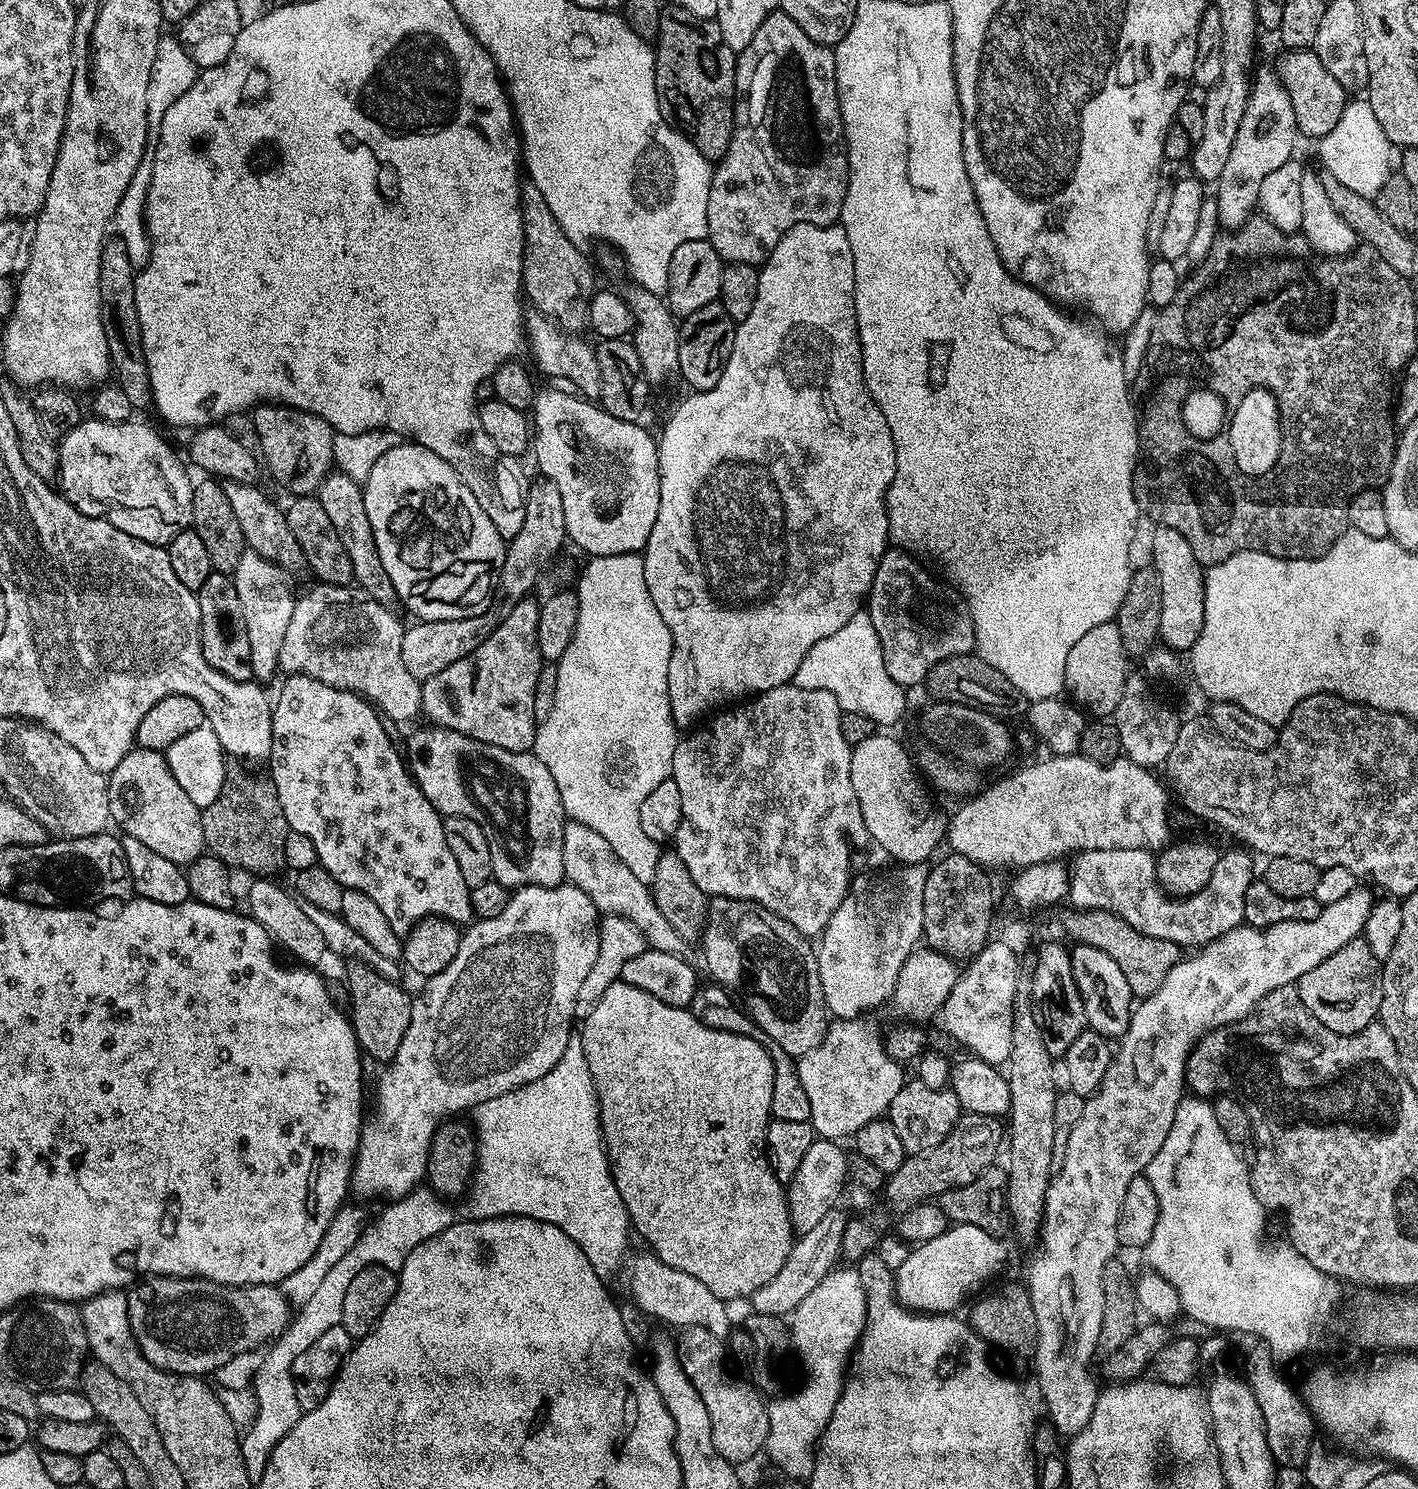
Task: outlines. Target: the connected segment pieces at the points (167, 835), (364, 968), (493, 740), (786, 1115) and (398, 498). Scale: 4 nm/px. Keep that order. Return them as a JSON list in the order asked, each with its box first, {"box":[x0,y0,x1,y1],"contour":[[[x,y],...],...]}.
[{"box":[107,747,206,866],"contour":[[[133,747],[131,752],[124,755],[122,762],[118,762],[118,766],[114,766],[114,770],[107,773],[107,777],[108,815],[111,823],[121,828],[119,831],[124,836],[138,838],[138,842],[150,846],[154,854],[162,854],[162,858],[170,858],[170,862],[181,866],[193,864],[199,856],[205,855],[206,847],[200,821],[201,808],[194,806],[186,790],[178,786],[178,778],[174,778],[168,765],[167,755],[163,751],[155,748]]]},{"box":[348,962,413,1062],"contour":[[[363,962],[353,964],[348,972],[348,1000],[352,1003],[350,1019],[356,1042],[365,1057],[373,1056],[376,1060],[391,1062],[398,1046],[402,1046],[406,1026],[410,1026],[413,997],[407,996],[396,980],[386,979],[371,965]]]},{"box":[422,598,542,752],"contour":[[[525,598],[506,614],[506,618],[466,658],[457,658],[442,674],[434,674],[423,681],[422,712],[429,716],[433,725],[449,728],[455,732],[466,734],[478,742],[486,742],[490,746],[498,746],[511,752],[532,752],[536,741],[538,722],[534,718],[534,686],[542,683],[540,664],[542,657],[538,650],[538,614],[540,604]]]},{"box":[698,986,810,1122],"contour":[[[723,986],[711,987],[705,992],[703,989],[702,996],[705,996],[708,1001],[705,1002],[704,1009],[699,1009],[698,1012],[704,1024],[714,1030],[733,1032],[734,1034],[742,1034],[746,1038],[754,1038],[754,1042],[758,1042],[758,1046],[762,1046],[762,1050],[766,1050],[766,1054],[770,1054],[770,1062],[774,1066],[774,1094],[770,1098],[771,1119],[782,1122],[809,1122],[810,1101],[806,1098],[806,1090],[802,1090],[802,1078],[798,1078],[796,1060],[790,1054],[786,1054],[786,1050],[782,1050],[782,1046],[778,1046],[778,1042],[774,1042],[774,1038],[770,1038],[770,1034],[766,1034],[766,1030],[757,1028],[751,1015],[741,1005],[740,1009],[728,997],[731,996],[729,989]]]},{"box":[362,442,506,621],"contour":[[[396,442],[393,446],[385,447],[382,458],[374,462],[374,470],[370,470],[367,479],[362,482],[364,501],[366,502],[366,518],[370,518],[370,530],[374,534],[374,544],[378,550],[378,558],[382,558],[382,566],[392,583],[392,590],[397,601],[401,600],[410,611],[421,621],[425,620],[461,620],[471,616],[480,616],[492,603],[496,591],[496,584],[500,580],[500,571],[504,565],[506,551],[505,537],[498,534],[494,522],[486,518],[486,510],[478,506],[478,498],[464,484],[464,476],[458,471],[451,459],[442,458],[439,452],[426,450],[426,446],[411,442]]]}]

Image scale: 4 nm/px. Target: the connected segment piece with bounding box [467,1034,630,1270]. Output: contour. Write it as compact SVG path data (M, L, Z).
M579 1035L568 1039L566 1054L558 1058L558 1066L550 1074L482 1102L474 1109L474 1116L476 1159L470 1177L472 1193L468 1196L467 1215L473 1220L525 1216L550 1222L550 1226L558 1226L590 1258L590 1266L598 1270L614 1267L628 1248L630 1221L622 1194L618 1194L608 1168L604 1135L600 1133L600 1103Z

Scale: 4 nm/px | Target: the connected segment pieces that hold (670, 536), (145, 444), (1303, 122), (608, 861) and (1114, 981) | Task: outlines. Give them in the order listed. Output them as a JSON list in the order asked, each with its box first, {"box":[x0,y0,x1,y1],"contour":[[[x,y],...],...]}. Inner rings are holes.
[{"box":[643,223,896,725],"contour":[[[839,223],[834,224],[795,224],[790,231],[783,233],[774,246],[774,250],[767,258],[766,263],[759,269],[757,278],[757,298],[754,300],[753,309],[746,315],[744,321],[737,323],[734,334],[734,350],[730,350],[730,358],[722,370],[722,378],[718,378],[718,386],[714,386],[705,392],[693,391],[672,412],[672,417],[664,424],[660,436],[658,432],[658,466],[660,467],[660,497],[658,498],[658,518],[654,518],[654,530],[650,530],[650,538],[643,550],[644,577],[646,586],[650,590],[650,598],[656,604],[656,609],[666,622],[666,626],[672,635],[672,657],[670,658],[670,670],[668,671],[668,697],[672,710],[672,719],[677,725],[695,725],[699,716],[707,717],[725,706],[735,705],[745,698],[759,696],[761,692],[777,688],[789,683],[793,674],[802,666],[802,658],[814,646],[814,642],[822,642],[822,638],[834,634],[834,630],[842,630],[850,618],[854,618],[856,612],[861,611],[869,590],[872,589],[874,574],[880,565],[880,559],[884,557],[886,549],[890,544],[890,533],[888,531],[888,506],[886,497],[888,487],[896,473],[896,447],[894,438],[890,434],[890,426],[886,426],[886,418],[882,418],[882,410],[874,402],[869,394],[868,387],[864,381],[864,355],[860,349],[860,335],[856,325],[856,303],[854,302],[854,254],[850,250],[848,236]]]},{"box":[59,418,194,545],"contour":[[[132,418],[120,423],[91,419],[81,419],[80,424],[71,428],[59,441],[59,491],[82,514],[106,517],[114,526],[118,526],[118,530],[134,538],[142,538],[142,542],[168,545],[192,523],[194,480],[188,477],[184,469],[185,461],[180,461],[175,450],[148,424],[135,424]]]},{"box":[1274,50,1346,138],"contour":[[[1288,50],[1283,54],[1285,56],[1274,65],[1274,71],[1290,98],[1290,106],[1294,108],[1297,129],[1303,135],[1305,132],[1313,138],[1330,134],[1330,130],[1334,130],[1335,123],[1342,116],[1346,103],[1346,89],[1334,79],[1330,70],[1326,70],[1326,66],[1322,66],[1315,51]]]},{"box":[562,822,686,956],"contour":[[[575,822],[565,823],[562,860],[565,881],[575,888],[580,888],[582,894],[586,894],[590,902],[594,902],[597,913],[621,916],[629,920],[644,935],[647,947],[666,950],[676,956],[685,955],[686,941],[678,935],[674,926],[670,926],[670,922],[666,922],[662,910],[658,910],[651,887],[638,882],[626,862],[622,862],[622,858],[618,858],[618,854],[610,850],[610,842],[606,842],[602,834],[590,830],[590,826]]]},{"box":[1071,943,1134,1038],"contour":[[[1077,943],[1071,949],[1074,982],[1078,986],[1078,994],[1082,998],[1084,1013],[1088,1019],[1087,1027],[1099,1036],[1119,1038],[1126,1034],[1132,1021],[1134,997],[1130,990],[1130,982],[1126,982],[1126,974],[1122,974],[1122,966],[1106,954],[1106,950],[1098,950],[1098,946]]]}]

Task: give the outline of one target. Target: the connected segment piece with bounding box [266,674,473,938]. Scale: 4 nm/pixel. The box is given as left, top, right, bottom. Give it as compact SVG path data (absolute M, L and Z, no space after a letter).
M299 674L289 675L287 679L288 681L280 688L280 701L276 700L272 705L272 749L269 750L266 764L272 767L270 779L276 787L277 800L281 803L282 813L286 816L289 829L298 834L306 834L306 838L314 842L318 850L319 867L334 874L334 878L341 886L345 889L358 890L366 894L366 898L374 898L382 914L386 914L390 926L394 926L394 930L401 938L406 937L417 923L428 917L443 917L457 926L467 925L473 919L470 902L472 889L466 886L466 881L462 879L462 874L458 870L458 861L455 860L450 846L446 846L446 834L442 834L444 822L441 813L436 811L436 807L428 801L426 794L422 794L422 790L413 780L409 765L402 759L401 749L399 752L392 745L392 740L384 729L385 721L381 713L363 696L357 696L354 692L345 692L334 686L326 686L314 678Z

